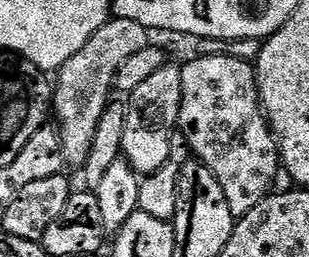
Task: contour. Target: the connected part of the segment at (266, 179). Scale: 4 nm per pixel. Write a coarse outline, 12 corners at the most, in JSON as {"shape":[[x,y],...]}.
{"shape":[[254,65],[181,66],[178,133],[238,220],[272,193],[279,146]]}

